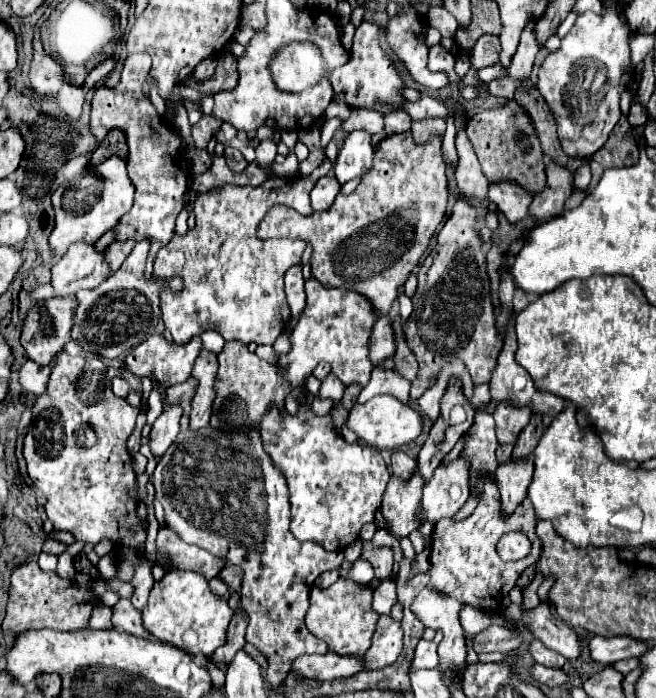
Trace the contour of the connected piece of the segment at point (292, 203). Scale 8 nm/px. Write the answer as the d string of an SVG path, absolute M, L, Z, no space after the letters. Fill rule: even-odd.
M326 160L322 166L318 166L310 176L306 178L280 178L280 176L268 176L266 182L260 186L232 186L226 184L220 190L212 190L208 194L198 194L194 202L194 216L196 224L188 230L186 236L174 234L172 240L158 250L158 256L154 260L154 274L158 278L172 278L178 276L184 280L184 290L174 294L170 290L162 292L160 308L162 308L162 320L166 324L166 330L172 334L172 340L176 344L188 344L194 336L200 336L206 330L216 330L224 340L240 340L244 344L256 342L256 344L274 344L278 334L286 326L288 318L288 304L284 294L284 274L288 268L300 262L302 252L306 248L304 240L258 240L256 228L262 216L276 204L294 208L302 216L312 214L310 206L310 190L318 182L318 178L326 176L330 172L332 164Z

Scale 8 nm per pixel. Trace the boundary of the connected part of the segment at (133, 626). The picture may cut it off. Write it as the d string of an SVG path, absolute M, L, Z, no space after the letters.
M122 598L114 608L112 608L112 624L116 630L124 630L128 634L134 634L138 638L150 638L150 634L142 628L142 612L136 610L130 600Z

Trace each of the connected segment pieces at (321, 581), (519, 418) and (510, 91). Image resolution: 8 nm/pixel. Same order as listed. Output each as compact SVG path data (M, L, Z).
M338 570L327 571L322 573L314 584L320 588L328 588L339 579Z
M498 404L492 416L496 420L498 442L508 444L508 442L518 440L518 434L530 422L532 412L530 408L510 408L510 404Z
M505 76L490 81L488 89L491 95L511 100L514 98L515 92L521 89L521 84L518 80Z

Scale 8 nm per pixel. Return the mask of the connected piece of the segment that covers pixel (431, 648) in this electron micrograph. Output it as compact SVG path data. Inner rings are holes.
M420 640L414 652L414 660L412 660L412 670L416 668L436 668L438 666L438 652L436 652L436 644L434 642L426 642Z

